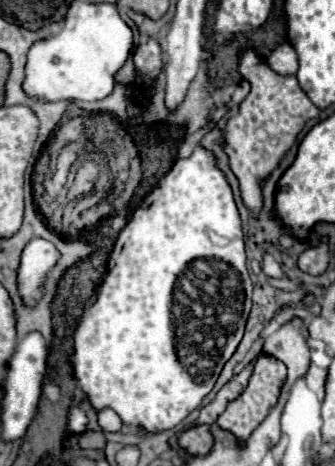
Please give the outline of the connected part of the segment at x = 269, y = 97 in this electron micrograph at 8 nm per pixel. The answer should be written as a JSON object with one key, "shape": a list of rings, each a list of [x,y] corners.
{"shape":[[[246,50],[240,58],[240,74],[252,84],[250,94],[240,104],[240,112],[228,122],[224,132],[224,148],[230,158],[230,168],[240,180],[242,200],[256,216],[262,208],[260,182],[278,166],[282,154],[292,146],[306,120],[318,116],[318,108],[298,86],[296,76],[280,76],[268,68],[262,56]]]}

